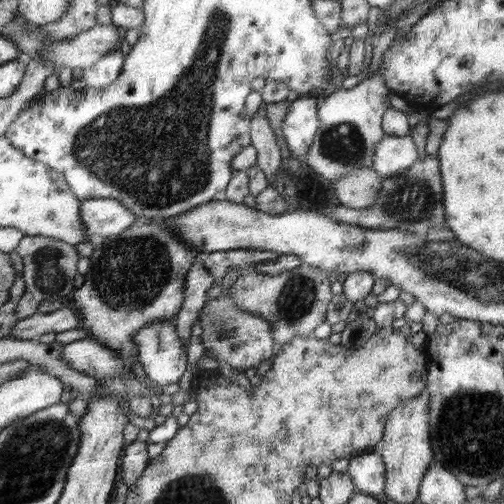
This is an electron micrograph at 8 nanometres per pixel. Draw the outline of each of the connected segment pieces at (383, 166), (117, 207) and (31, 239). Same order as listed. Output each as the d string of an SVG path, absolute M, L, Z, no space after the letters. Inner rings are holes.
M386 135L374 151L374 169L382 179L404 173L418 161L418 150L416 144L412 141L412 135L390 136Z
M84 199L80 202L80 210L87 228L85 234L94 242L127 231L137 219L136 214L116 199Z
M25 235L20 242L18 253L24 261L23 277L26 282L26 291L18 304L20 319L36 313L38 306L44 300L70 300L71 295L75 292L74 279L77 275L77 263L80 259L74 245L52 238Z

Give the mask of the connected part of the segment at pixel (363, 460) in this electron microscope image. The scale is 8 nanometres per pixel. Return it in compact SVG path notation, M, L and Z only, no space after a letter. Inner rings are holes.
M379 449L349 459L347 473L357 492L370 496L384 492L384 462Z

